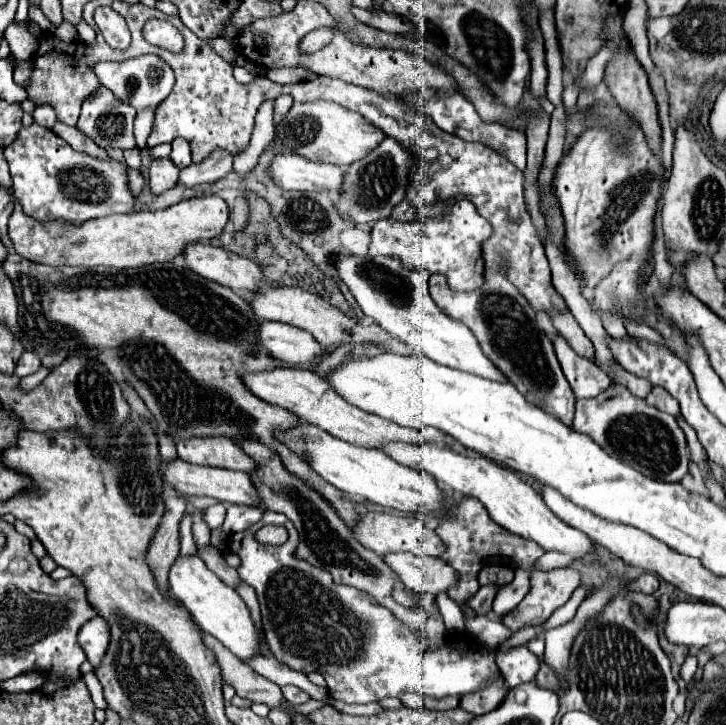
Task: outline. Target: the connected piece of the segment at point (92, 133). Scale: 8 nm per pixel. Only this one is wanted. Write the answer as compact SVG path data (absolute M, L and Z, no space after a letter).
M100 88L100 92L94 92L94 96L82 104L82 114L76 128L104 150L136 148L132 134L134 116L134 108L114 100L108 88Z

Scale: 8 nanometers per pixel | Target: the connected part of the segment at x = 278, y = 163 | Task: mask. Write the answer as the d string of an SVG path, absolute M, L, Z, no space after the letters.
M280 154L270 166L270 176L284 190L342 194L346 170L334 164L312 162L302 156Z

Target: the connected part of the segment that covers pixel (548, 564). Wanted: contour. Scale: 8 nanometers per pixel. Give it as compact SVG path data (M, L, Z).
M546 552L540 560L536 560L536 564L530 570L554 570L554 568L566 568L570 564L572 564L570 556L562 556L558 552Z

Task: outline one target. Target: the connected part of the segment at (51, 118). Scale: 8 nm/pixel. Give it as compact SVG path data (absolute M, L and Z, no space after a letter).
M42 106L42 108L36 108L34 110L34 122L36 124L40 124L40 126L44 126L44 128L52 128L54 124L56 124L56 114L54 114L54 110L52 110L52 106Z

